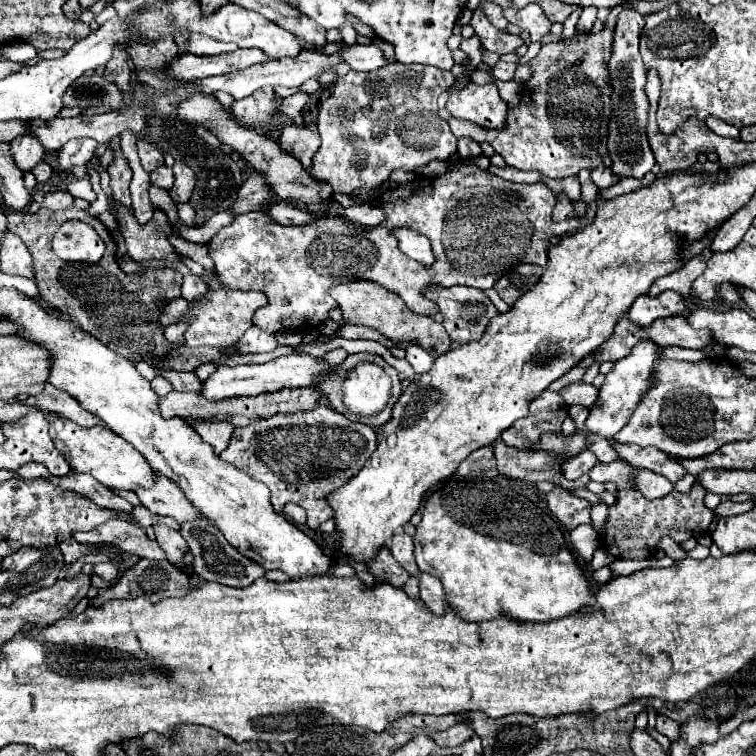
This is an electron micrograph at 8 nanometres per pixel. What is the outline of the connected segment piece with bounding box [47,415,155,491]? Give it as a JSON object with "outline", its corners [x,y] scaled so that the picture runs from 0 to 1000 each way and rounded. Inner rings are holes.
{"outline":[[[65,549],[65,575],[70,578],[73,591],[86,602],[86,607],[94,615],[94,623],[99,626],[118,626],[123,628],[134,642],[142,647],[165,647],[165,649],[179,649],[184,644],[202,644],[202,631],[205,623],[194,615],[192,604],[171,589],[163,578],[142,567],[139,562],[126,562],[126,565],[107,565],[91,554]]]}

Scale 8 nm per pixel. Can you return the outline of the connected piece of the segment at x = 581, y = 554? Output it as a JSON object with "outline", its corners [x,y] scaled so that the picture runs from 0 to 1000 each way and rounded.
{"outline":[[[769,694],[769,697],[758,700],[755,702],[755,724],[758,724],[761,737],[769,745],[779,745],[784,731],[787,731],[787,726],[792,724],[787,700],[782,700],[782,694]]]}

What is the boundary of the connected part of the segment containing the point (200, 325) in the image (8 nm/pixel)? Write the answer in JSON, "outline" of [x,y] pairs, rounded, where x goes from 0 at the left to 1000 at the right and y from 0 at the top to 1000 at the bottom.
{"outline":[[[290,382],[274,388],[274,401],[269,406],[250,403],[250,411],[239,419],[239,425],[250,425],[250,435],[245,438],[245,456],[247,459],[266,459],[266,456],[303,456],[303,451],[313,451],[321,440],[335,430],[335,417],[340,409],[353,403],[353,393],[345,385],[308,385],[308,382]]]}

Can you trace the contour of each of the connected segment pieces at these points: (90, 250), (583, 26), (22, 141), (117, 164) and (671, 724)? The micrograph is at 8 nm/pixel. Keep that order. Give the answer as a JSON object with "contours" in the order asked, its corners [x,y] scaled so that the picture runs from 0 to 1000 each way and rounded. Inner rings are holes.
{"contours":[[[[89,292],[70,313],[73,337],[83,345],[107,345],[116,351],[130,348],[139,333],[139,321],[122,300],[107,292]]],[[[787,9],[771,12],[769,25],[766,25],[766,30],[763,30],[763,41],[766,41],[766,44],[779,44],[779,41],[782,41],[782,36],[784,36],[784,30],[787,30],[787,17],[790,17]]],[[[30,179],[15,187],[15,208],[30,229],[41,226],[57,210],[57,200],[60,194],[46,181],[38,181],[38,179]]],[[[149,181],[149,187],[144,187],[144,194],[152,200],[152,210],[144,218],[144,234],[147,234],[147,253],[149,253],[149,263],[155,269],[160,269],[163,274],[173,274],[173,261],[171,261],[171,242],[173,242],[173,224],[165,213],[165,208],[160,205],[157,197],[157,181]]],[[[877,946],[869,948],[869,967],[877,970],[880,975],[885,975],[885,980],[901,978],[901,967],[898,964],[901,964],[901,959],[896,954],[890,954],[885,948],[877,948]]]]}

